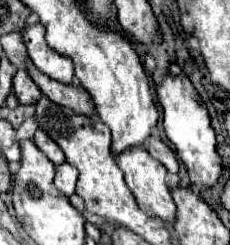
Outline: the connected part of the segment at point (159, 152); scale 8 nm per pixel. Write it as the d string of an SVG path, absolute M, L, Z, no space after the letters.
M151 135L151 137L149 137L149 141L147 141L147 151L149 151L155 159L159 159L159 161L167 167L169 173L177 175L179 163L177 163L177 159L175 159L175 153L173 153L171 147L165 145L157 135Z

